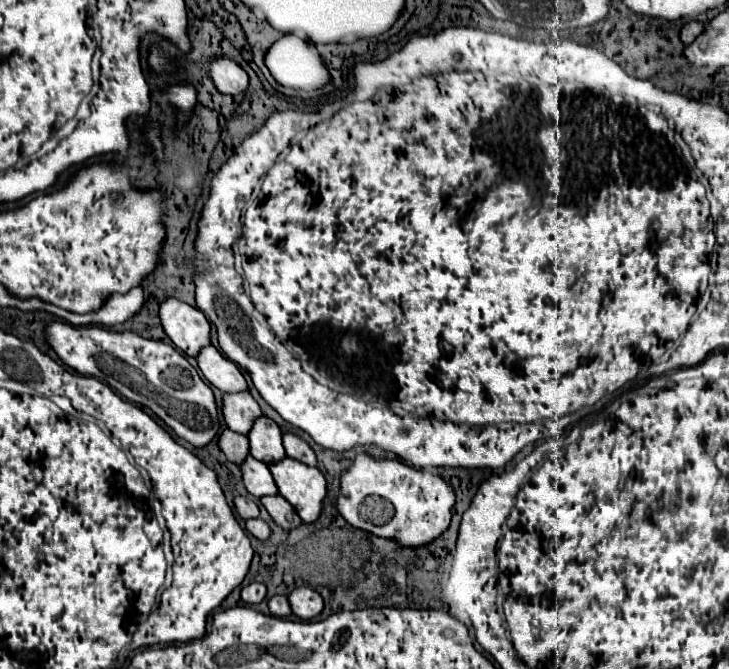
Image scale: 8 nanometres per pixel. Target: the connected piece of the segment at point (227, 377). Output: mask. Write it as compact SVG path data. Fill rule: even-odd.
M207 345L199 351L197 365L203 377L223 393L227 391L237 393L237 391L247 389L245 377L241 375L239 367L233 361L229 361L225 355L221 355L213 345Z

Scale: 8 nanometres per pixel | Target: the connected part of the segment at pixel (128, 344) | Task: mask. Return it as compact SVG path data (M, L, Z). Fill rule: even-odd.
M51 321L45 327L45 341L67 367L79 375L101 379L101 383L109 385L121 397L149 407L187 443L203 447L219 435L221 419L213 391L175 347L163 341L143 339L133 331L115 333L97 325L75 327L61 321Z

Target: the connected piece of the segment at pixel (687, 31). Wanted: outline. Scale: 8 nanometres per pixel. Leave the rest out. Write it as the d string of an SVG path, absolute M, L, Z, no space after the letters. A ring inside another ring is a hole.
M691 21L691 23L687 23L687 25L681 29L679 37L681 37L681 41L683 41L685 45L689 45L689 43L695 41L695 37L697 37L701 31L703 31L703 25L701 25L699 21Z

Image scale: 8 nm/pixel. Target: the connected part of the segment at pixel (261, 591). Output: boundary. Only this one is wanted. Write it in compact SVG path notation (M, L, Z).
M249 583L247 587L241 589L241 599L249 605L255 605L265 599L265 593L267 593L267 589L263 583Z

